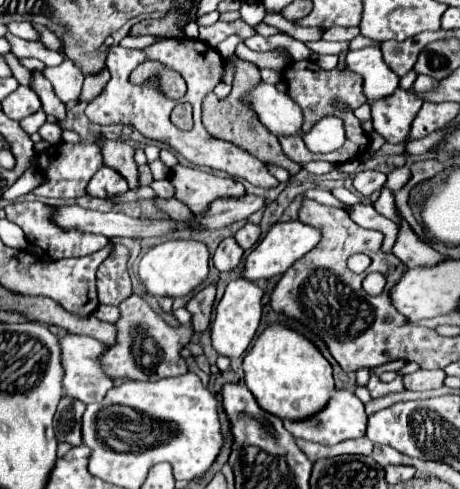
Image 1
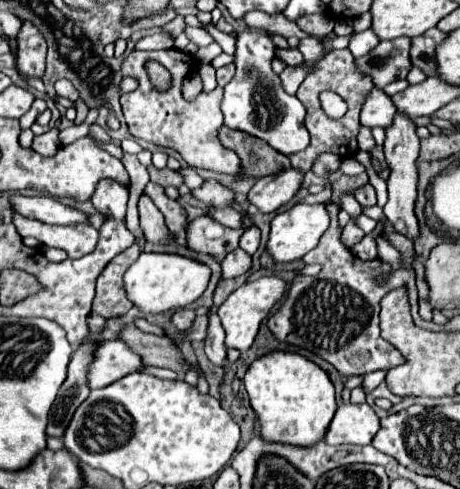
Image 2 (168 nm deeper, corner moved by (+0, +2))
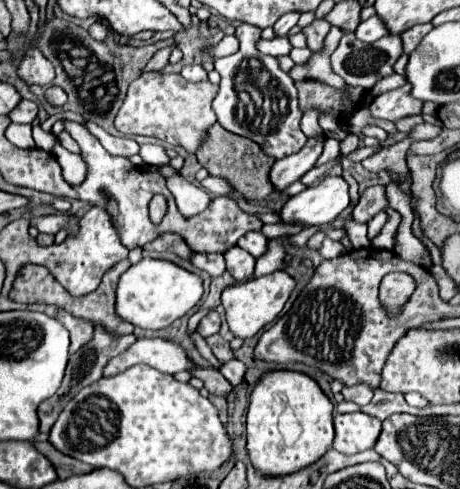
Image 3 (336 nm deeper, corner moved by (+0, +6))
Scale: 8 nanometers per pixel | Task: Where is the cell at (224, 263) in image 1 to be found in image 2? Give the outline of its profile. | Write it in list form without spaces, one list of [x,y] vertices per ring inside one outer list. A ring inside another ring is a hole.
[[[241,248],[229,252],[223,262],[221,262],[221,270],[223,270],[223,278],[237,278],[241,274],[245,274],[251,266],[251,256],[245,254]]]

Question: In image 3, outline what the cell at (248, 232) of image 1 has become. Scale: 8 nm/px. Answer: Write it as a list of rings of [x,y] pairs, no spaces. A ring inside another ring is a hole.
[[[247,232],[239,242],[239,248],[247,250],[251,256],[261,258],[267,252],[267,238],[263,236],[263,232]]]

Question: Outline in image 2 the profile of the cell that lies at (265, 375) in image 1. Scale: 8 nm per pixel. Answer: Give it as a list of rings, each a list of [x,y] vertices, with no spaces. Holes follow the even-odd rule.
[[[275,350],[251,362],[245,378],[245,390],[257,414],[259,434],[271,442],[311,446],[323,440],[327,424],[335,414],[335,388],[327,372],[297,352]]]

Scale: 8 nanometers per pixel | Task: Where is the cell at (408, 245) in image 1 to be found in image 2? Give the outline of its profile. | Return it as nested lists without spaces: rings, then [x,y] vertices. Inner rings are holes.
[[[399,112],[395,114],[395,124],[391,124],[391,128],[385,128],[385,158],[389,162],[391,168],[391,176],[387,180],[389,186],[389,200],[383,206],[383,212],[387,216],[387,220],[393,224],[395,232],[407,236],[409,240],[419,238],[419,226],[417,226],[417,218],[415,218],[415,198],[417,198],[417,156],[419,156],[419,136],[415,132],[415,124],[409,116],[399,116]]]

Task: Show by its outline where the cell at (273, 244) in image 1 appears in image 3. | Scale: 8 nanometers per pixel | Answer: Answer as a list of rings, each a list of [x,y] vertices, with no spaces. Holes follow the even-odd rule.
[[[325,176],[317,186],[309,186],[301,194],[287,200],[281,210],[285,224],[291,220],[303,224],[333,222],[349,206],[349,184],[343,176]]]

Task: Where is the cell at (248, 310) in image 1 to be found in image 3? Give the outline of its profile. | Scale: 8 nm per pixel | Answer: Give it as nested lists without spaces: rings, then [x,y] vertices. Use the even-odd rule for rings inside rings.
[[[283,270],[225,288],[223,294],[221,294],[221,304],[227,310],[229,330],[237,338],[243,338],[243,340],[255,336],[265,324],[269,324],[269,322],[273,322],[277,318],[277,314],[283,310],[287,298],[291,296],[293,288],[295,288],[295,280]]]

